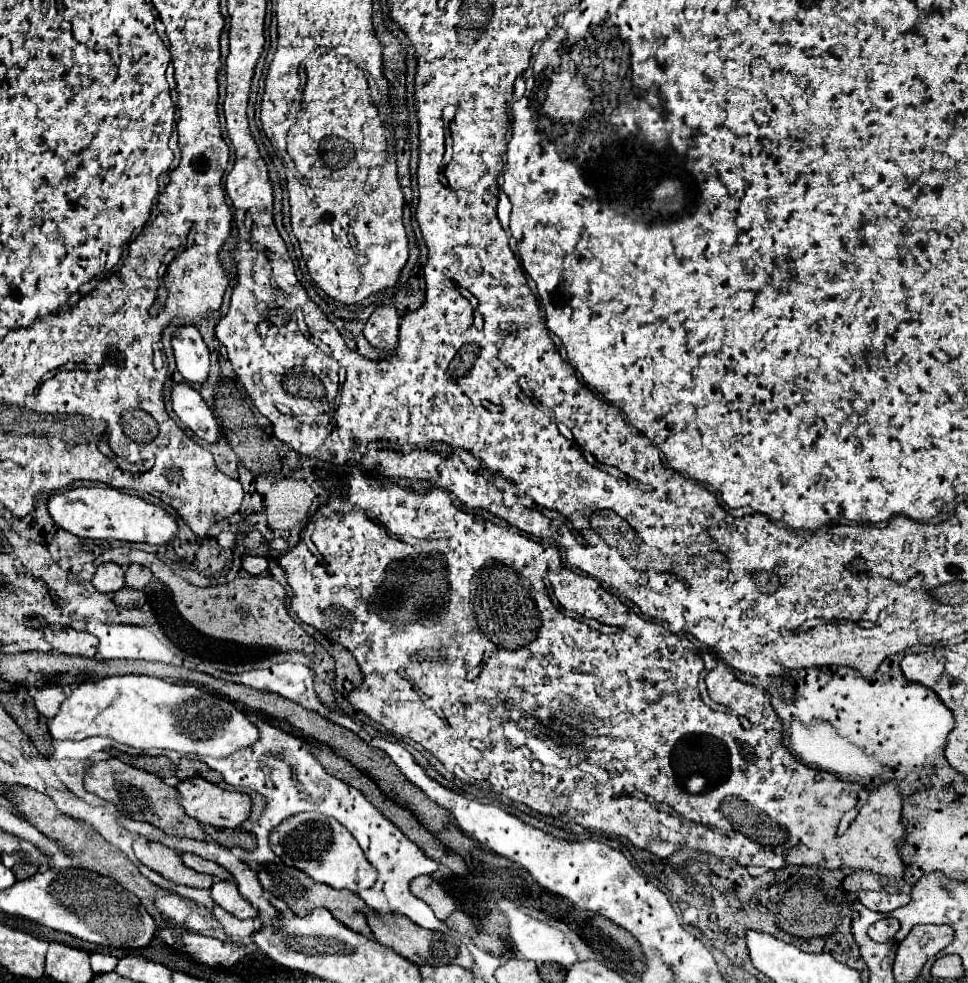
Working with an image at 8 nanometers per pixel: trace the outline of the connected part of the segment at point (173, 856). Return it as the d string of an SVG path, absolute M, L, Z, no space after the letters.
M137 836L133 842L133 850L135 850L135 856L139 858L139 862L149 866L151 870L157 870L161 876L169 878L175 884L193 886L193 888L211 888L215 882L213 876L199 874L199 872L187 868L175 850L171 850L159 842L149 842L147 838Z

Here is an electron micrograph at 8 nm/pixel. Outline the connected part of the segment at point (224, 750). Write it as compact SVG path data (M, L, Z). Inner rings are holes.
M125 674L125 676L109 676L97 682L81 684L71 692L71 696L61 704L61 710L55 718L49 720L49 734L55 742L59 740L83 740L89 736L109 736L121 744L149 750L149 748L165 748L175 750L181 754L199 754L211 758L227 758L259 740L257 726L237 710L231 702L217 698L197 686L187 684L173 684L165 682L155 676L139 676L139 674Z

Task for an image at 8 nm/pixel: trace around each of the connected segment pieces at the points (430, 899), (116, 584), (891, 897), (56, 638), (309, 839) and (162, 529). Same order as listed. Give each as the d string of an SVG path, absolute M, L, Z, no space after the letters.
M417 876L411 882L411 892L413 892L413 896L417 896L425 904L429 904L439 920L445 920L455 910L453 898L431 876Z
M113 562L97 566L97 572L93 576L93 586L95 586L95 590L105 592L105 594L113 594L113 592L121 590L125 586L123 568L119 564L113 564Z
M881 890L881 892L859 892L859 902L871 910L879 912L891 912L899 906L909 904L911 896L905 892L893 892L893 890Z
M47 626L45 640L51 644L51 648L59 650L61 654L77 654L85 658L93 658L97 654L97 638L89 632L73 630L71 626Z
M303 812L297 816L289 816L285 822L271 830L269 844L271 850L283 860L283 864L303 870L315 882L327 884L331 888L345 888L357 894L377 882L377 870L365 858L357 840L349 834L349 830L345 830L345 826L325 814Z
M73 488L55 494L47 500L49 514L67 532L79 538L101 538L101 540L123 540L123 542L145 542L165 546L179 534L179 526L171 514L161 506L149 504L143 498L129 496L115 488Z

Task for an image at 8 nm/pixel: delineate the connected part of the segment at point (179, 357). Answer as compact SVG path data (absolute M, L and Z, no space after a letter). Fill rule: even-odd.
M193 324L179 326L171 344L175 350L177 370L187 382L201 386L209 376L209 348L205 346L199 330Z

